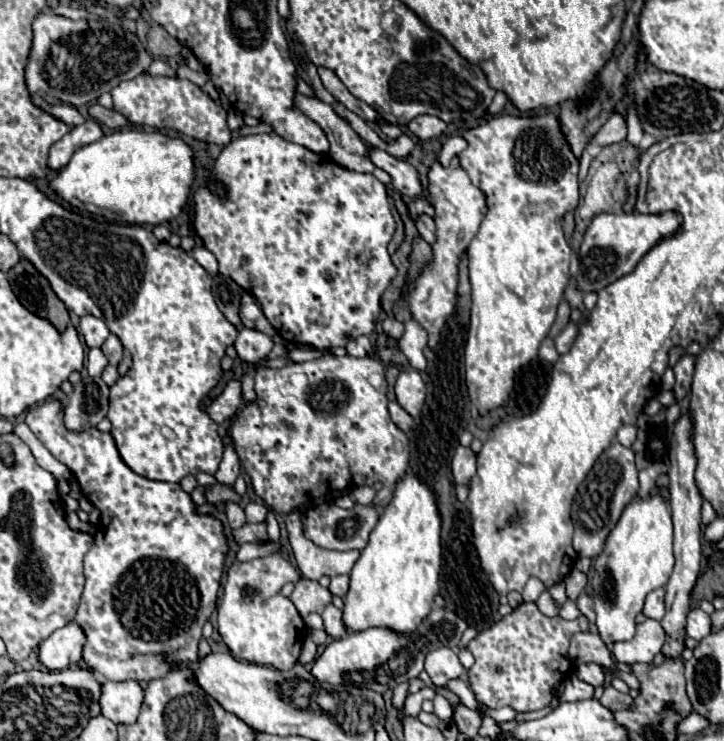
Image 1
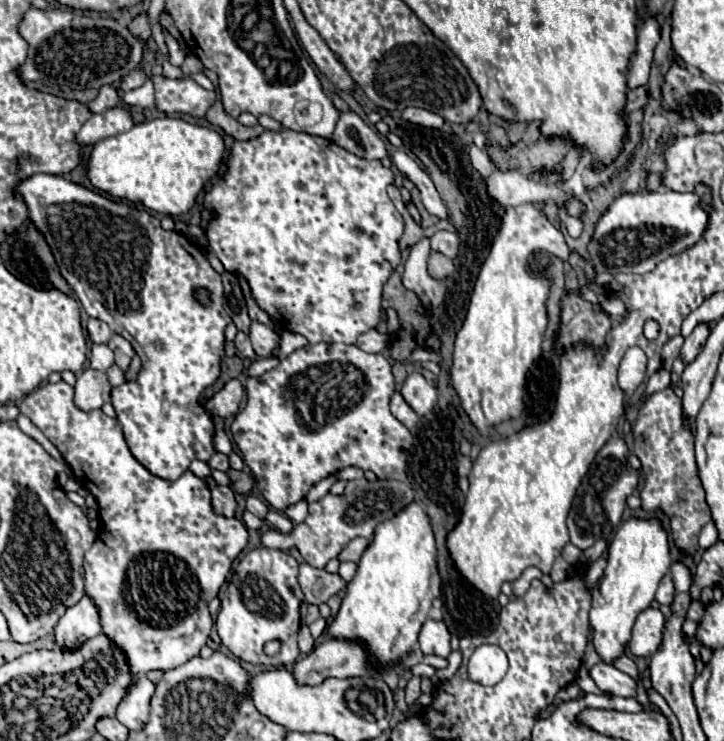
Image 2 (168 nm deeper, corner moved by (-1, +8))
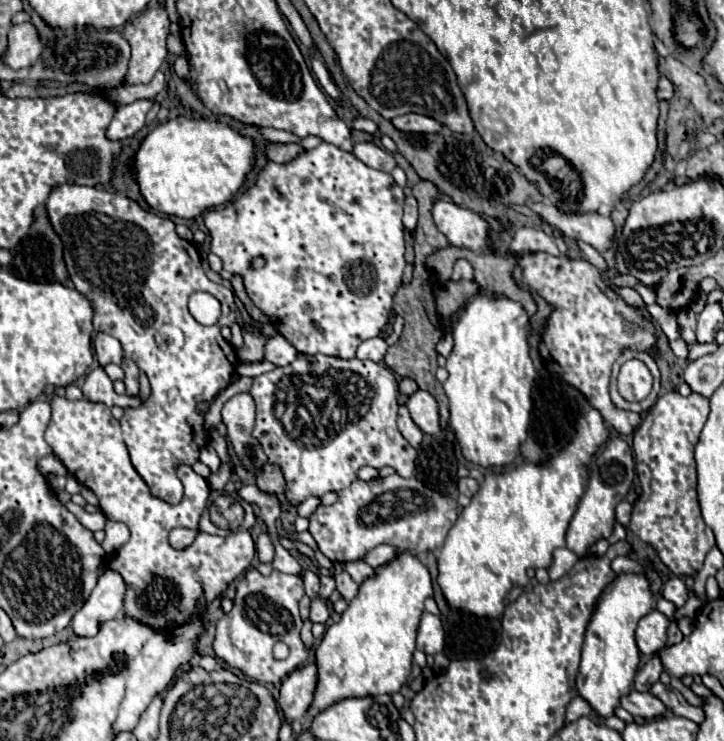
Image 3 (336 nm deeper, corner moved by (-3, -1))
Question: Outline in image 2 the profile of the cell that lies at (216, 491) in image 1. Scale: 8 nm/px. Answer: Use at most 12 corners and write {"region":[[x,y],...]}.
{"region":[[226,472],[230,488],[236,494],[248,494],[254,478],[246,472]]}

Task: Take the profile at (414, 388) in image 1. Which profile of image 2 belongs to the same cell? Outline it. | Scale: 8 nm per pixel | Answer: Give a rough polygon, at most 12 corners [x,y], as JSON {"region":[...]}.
{"region":[[418,370],[406,378],[402,396],[418,416],[436,404],[436,388]]}

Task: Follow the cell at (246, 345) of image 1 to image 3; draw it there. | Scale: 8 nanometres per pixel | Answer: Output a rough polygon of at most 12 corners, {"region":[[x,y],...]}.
{"region":[[282,335],[266,345],[266,361],[290,365],[298,351]]}

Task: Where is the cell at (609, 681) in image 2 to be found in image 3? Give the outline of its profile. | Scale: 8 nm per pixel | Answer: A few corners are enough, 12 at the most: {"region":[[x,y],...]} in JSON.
{"region":[[630,691],[622,707],[646,721],[666,715],[652,693]]}

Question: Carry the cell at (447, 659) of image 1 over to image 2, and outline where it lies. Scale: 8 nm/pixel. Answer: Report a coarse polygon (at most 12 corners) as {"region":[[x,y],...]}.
{"region":[[426,620],[420,638],[424,654],[448,658],[450,632],[444,622]]}

